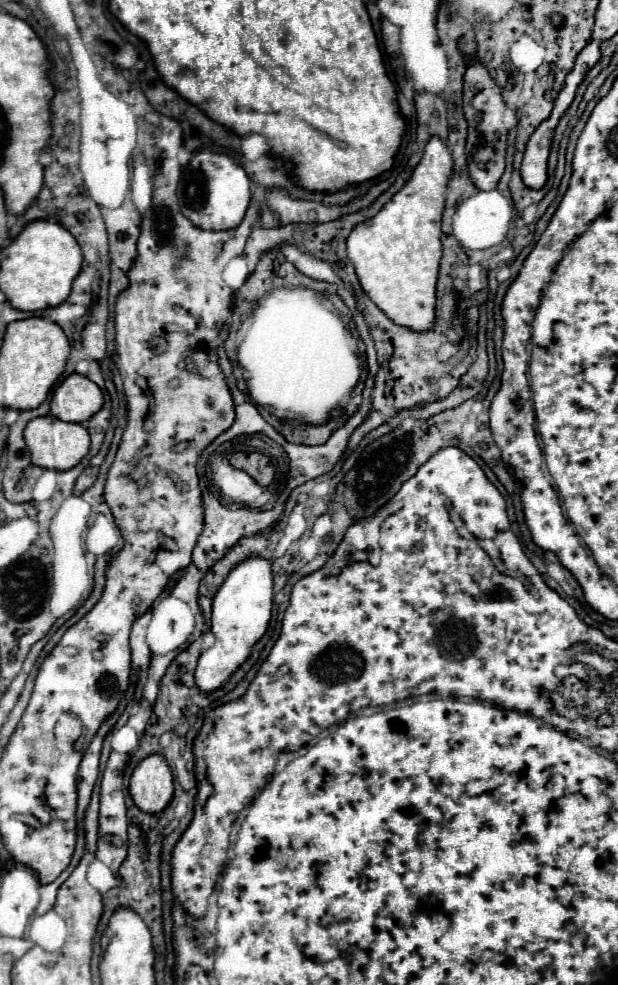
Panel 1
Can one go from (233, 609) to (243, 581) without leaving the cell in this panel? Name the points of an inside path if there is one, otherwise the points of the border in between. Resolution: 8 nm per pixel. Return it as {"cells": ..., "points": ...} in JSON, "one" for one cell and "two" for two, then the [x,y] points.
{"cells":"one","points":[[229,593]]}

